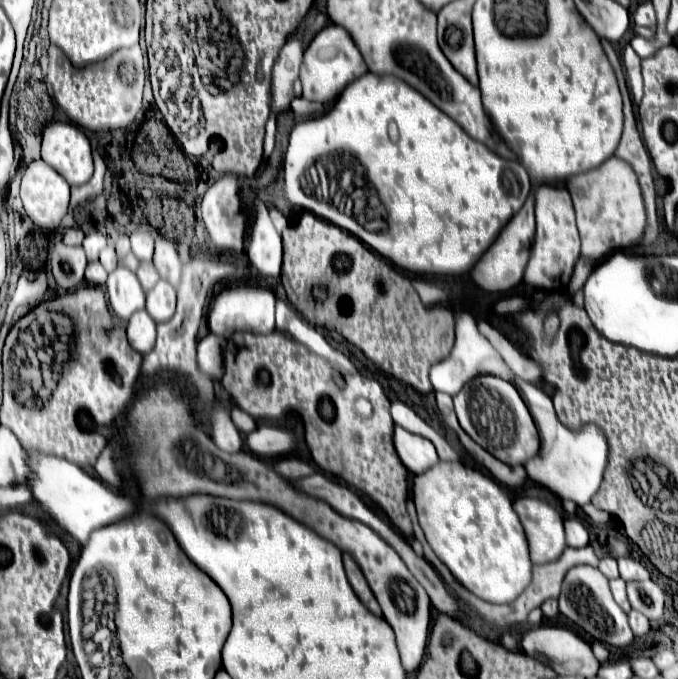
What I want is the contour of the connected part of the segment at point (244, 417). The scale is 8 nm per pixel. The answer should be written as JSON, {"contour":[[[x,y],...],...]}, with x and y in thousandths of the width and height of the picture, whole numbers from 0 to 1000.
{"contour":[[[345,599],[341,604],[341,616],[354,638],[372,638],[378,632],[378,620],[366,608],[360,608],[354,599]]]}

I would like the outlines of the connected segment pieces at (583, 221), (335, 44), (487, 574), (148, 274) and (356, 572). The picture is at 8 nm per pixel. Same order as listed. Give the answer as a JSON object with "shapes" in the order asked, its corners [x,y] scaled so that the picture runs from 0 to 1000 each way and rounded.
{"shapes":[[[[900,231],[873,252],[838,261],[835,278],[841,281],[850,308],[850,328],[858,355],[855,376],[873,384],[873,390],[882,390],[903,370],[932,367],[947,355],[953,340],[953,305],[941,261],[923,237]]],[[[487,34],[460,57],[454,72],[448,75],[448,90],[442,99],[442,119],[448,128],[445,143],[454,149],[484,152],[496,140],[501,140],[513,122],[519,122],[537,108],[543,108],[540,93],[534,90],[534,81],[528,78],[522,60],[516,60],[516,52],[504,40]]],[[[646,679],[628,697],[611,700],[608,735],[617,756],[617,770],[628,785],[628,797],[649,826],[667,841],[667,847],[687,862],[699,876],[723,888],[752,888],[782,859],[782,814],[773,779],[764,758],[755,750],[755,738],[735,717],[735,711],[696,688],[684,688],[678,679]]],[[[206,387],[201,405],[204,405],[206,420],[209,420],[212,429],[221,429],[221,426],[233,417],[233,411],[236,411],[236,405],[233,405],[233,399],[227,396],[224,387]]],[[[507,814],[504,820],[507,820],[507,838],[510,838],[510,847],[513,847],[513,856],[516,856],[519,867],[525,870],[525,876],[531,879],[531,885],[534,885],[552,906],[560,909],[560,906],[563,906],[560,891],[558,891],[558,885],[552,882],[552,876],[549,876],[549,870],[546,870],[546,865],[543,865],[543,856],[540,856],[537,844],[531,841],[528,829],[519,823],[516,814]]]]}

